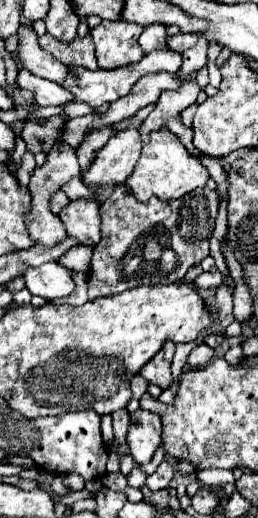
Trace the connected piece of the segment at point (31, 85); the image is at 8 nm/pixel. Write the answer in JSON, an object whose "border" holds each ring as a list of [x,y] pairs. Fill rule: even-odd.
{"border":[[[20,69],[18,85],[22,85],[28,91],[32,91],[36,101],[38,101],[38,105],[66,105],[66,103],[74,101],[74,95],[68,89],[64,89],[60,85],[54,85],[52,81],[34,77],[26,69]]]}

